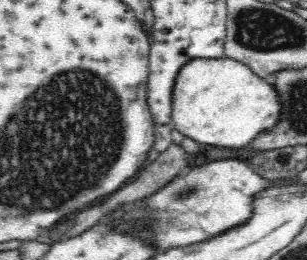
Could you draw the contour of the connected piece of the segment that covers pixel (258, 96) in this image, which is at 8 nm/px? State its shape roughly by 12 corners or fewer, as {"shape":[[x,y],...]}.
{"shape":[[226,57],[175,77],[174,129],[250,145],[277,124],[272,84]]}

